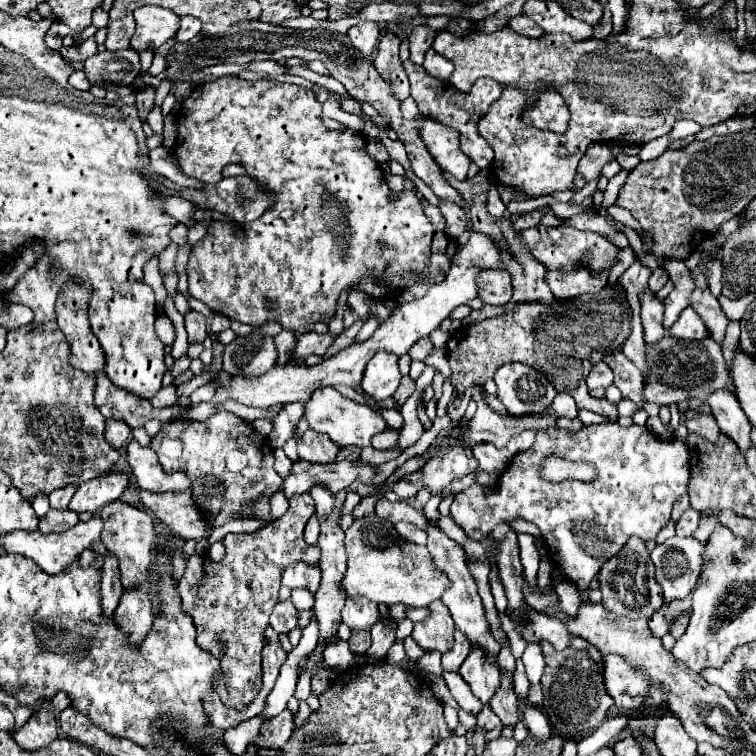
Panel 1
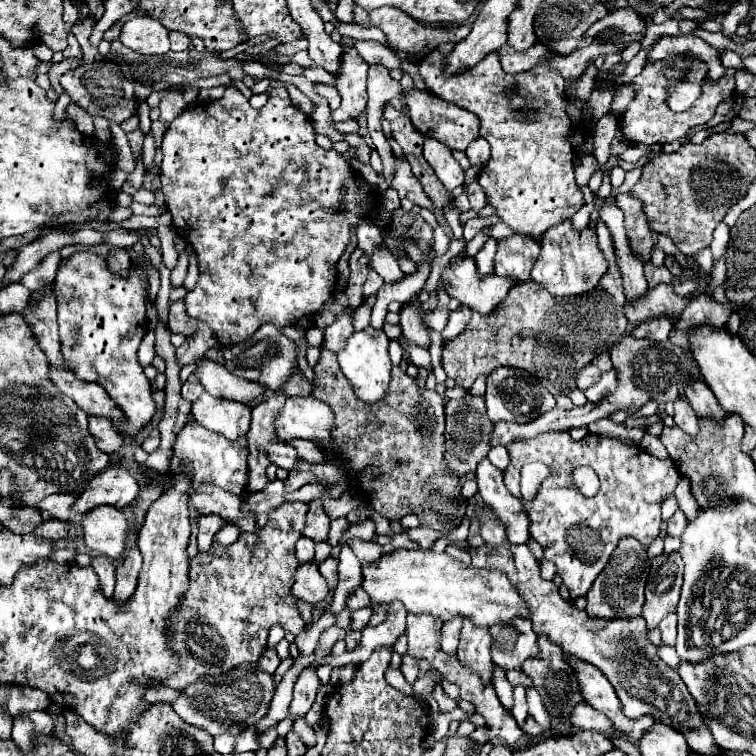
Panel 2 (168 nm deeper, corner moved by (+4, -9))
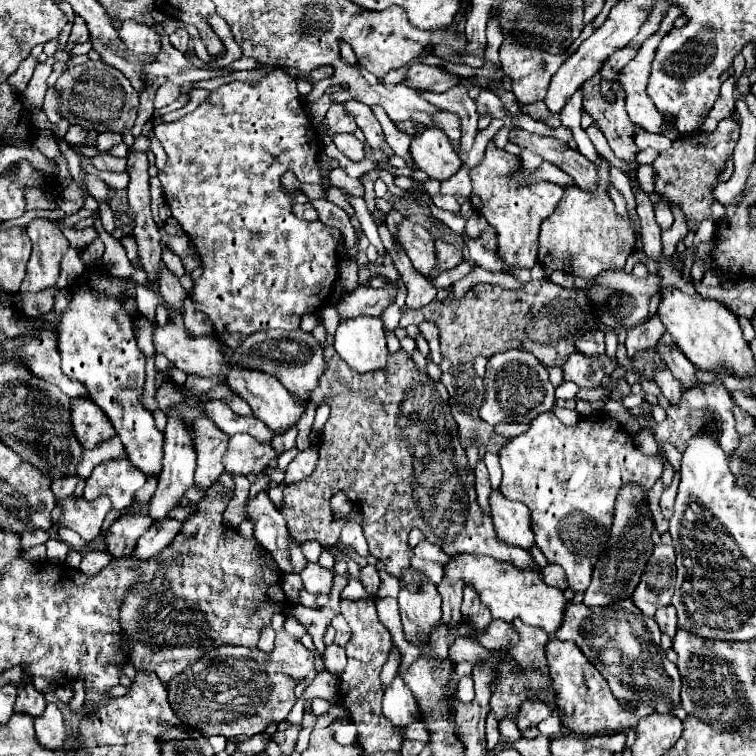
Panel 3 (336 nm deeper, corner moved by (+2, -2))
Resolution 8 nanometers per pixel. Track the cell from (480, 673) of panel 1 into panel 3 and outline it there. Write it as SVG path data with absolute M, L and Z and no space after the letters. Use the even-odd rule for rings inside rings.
M465 585L463 589L463 607L461 607L463 617L467 617L479 631L491 621L491 613L489 607L485 603L481 603L477 591L471 585Z

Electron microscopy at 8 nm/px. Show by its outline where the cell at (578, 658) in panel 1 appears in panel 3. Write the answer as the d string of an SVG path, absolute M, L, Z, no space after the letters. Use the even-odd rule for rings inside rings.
M515 619L511 625L517 631L519 641L515 645L509 645L509 655L521 665L529 663L531 667L537 667L539 671L545 671L545 675L549 675L545 659L545 643L549 641L549 635L545 635L545 631L541 631L539 627L521 623L519 619Z

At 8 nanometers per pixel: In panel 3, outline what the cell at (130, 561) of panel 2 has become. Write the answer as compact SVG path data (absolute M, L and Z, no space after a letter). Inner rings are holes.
M161 519L155 521L139 539L139 545L135 549L135 557L137 559L151 559L157 553L161 553L171 541L173 537L181 531L181 521L177 519Z

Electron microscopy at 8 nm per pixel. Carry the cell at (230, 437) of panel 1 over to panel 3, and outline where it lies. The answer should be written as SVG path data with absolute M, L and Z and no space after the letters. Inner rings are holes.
M207 417L197 419L193 431L195 431L195 449L197 449L198 459L194 482L201 489L207 489L223 473L221 459L229 443L229 437L223 431L219 431Z

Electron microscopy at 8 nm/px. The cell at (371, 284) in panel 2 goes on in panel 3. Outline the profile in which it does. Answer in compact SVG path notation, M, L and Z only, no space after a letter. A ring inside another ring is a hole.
M369 315L341 319L335 331L335 351L359 373L385 367L389 351L381 319Z

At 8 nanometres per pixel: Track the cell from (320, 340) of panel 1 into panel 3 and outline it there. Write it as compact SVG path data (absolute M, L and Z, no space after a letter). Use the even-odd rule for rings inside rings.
M387 281L387 285L379 289L369 289L361 285L357 291L343 295L343 299L337 303L339 315L341 319L357 315L381 317L383 311L395 301L397 291L399 291L399 281Z

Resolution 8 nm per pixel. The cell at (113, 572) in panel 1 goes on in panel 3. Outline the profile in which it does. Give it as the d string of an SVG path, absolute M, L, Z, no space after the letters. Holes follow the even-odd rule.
M89 551L83 557L83 573L87 577L99 573L103 569L103 565L107 565L111 561L111 555L107 555L107 551Z

